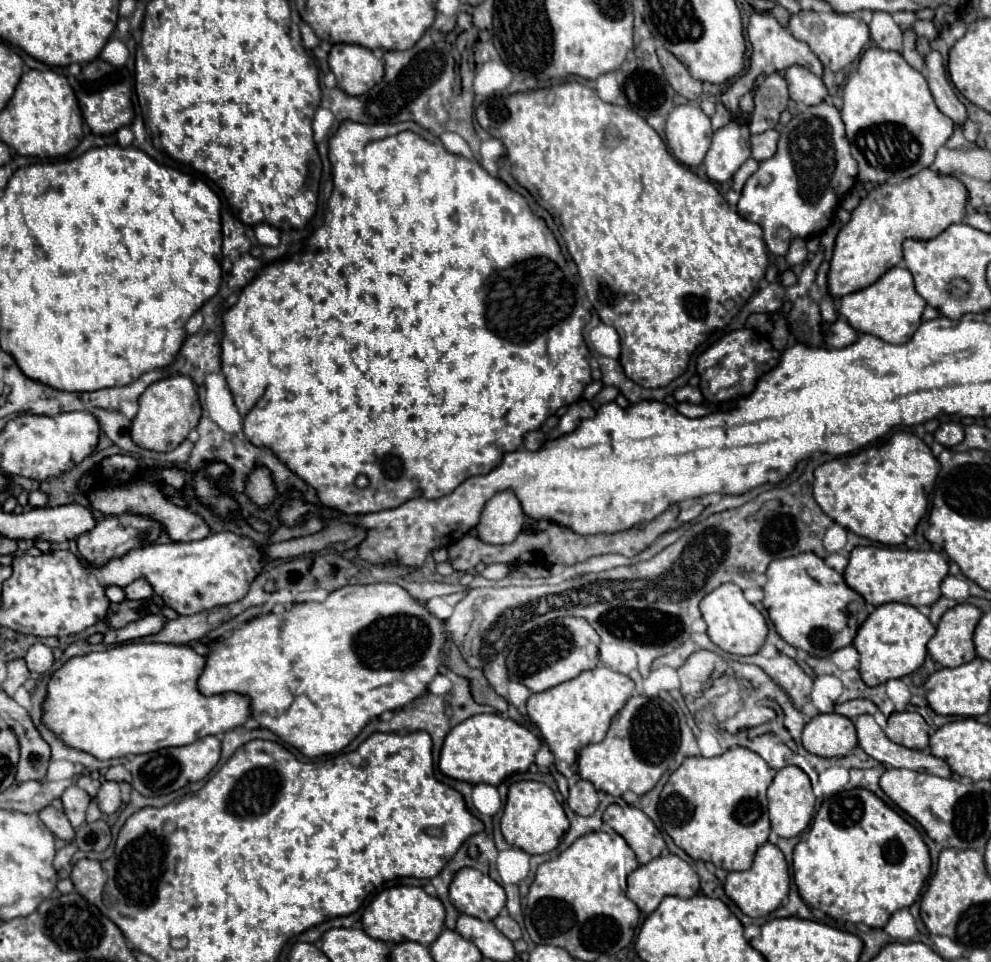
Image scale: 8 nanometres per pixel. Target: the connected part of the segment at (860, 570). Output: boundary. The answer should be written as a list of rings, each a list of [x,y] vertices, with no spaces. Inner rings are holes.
[[[858,546],[850,554],[850,562],[844,572],[846,584],[860,592],[872,606],[902,602],[910,606],[932,606],[940,596],[940,584],[948,576],[948,562],[936,550],[898,550],[884,546]]]

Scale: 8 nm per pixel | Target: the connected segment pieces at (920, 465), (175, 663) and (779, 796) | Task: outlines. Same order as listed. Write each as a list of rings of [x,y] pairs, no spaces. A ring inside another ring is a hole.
[[[894,432],[884,444],[870,446],[868,450],[860,450],[856,454],[842,456],[832,462],[824,462],[814,470],[814,498],[818,506],[842,528],[880,542],[884,546],[898,546],[914,532],[916,524],[928,510],[928,494],[934,486],[936,474],[940,470],[938,460],[932,456],[930,448],[910,432]]]
[[[128,642],[128,644],[120,644],[114,646],[110,650],[102,650],[102,652],[90,652],[86,656],[76,656],[72,660],[68,660],[66,664],[60,666],[60,670],[56,670],[48,682],[48,698],[44,702],[44,724],[54,730],[68,746],[88,752],[92,756],[96,756],[98,760],[110,760],[110,758],[120,758],[120,756],[128,756],[128,754],[144,754],[144,752],[154,752],[160,748],[168,748],[168,746],[184,746],[184,744],[192,744],[198,738],[210,736],[210,734],[224,734],[230,732],[236,726],[242,726],[248,716],[250,716],[250,698],[246,694],[236,694],[236,692],[226,692],[226,694],[214,694],[214,696],[204,696],[198,690],[198,678],[206,668],[206,658],[196,654],[190,646],[180,646],[180,644],[148,644],[148,642]]]
[[[786,766],[776,772],[774,782],[768,788],[768,810],[772,830],[782,838],[798,836],[812,820],[814,814],[814,794],[810,786],[810,778],[798,766]]]

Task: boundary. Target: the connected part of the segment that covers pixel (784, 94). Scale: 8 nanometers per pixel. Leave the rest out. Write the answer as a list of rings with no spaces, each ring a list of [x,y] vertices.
[[[770,74],[754,94],[754,112],[748,124],[752,134],[760,134],[778,124],[780,114],[788,106],[788,84],[782,74]]]

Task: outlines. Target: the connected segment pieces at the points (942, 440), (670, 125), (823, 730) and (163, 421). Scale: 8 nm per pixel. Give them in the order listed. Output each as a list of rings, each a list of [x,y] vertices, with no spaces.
[[[946,422],[934,432],[934,440],[942,446],[956,446],[964,438],[964,428],[958,422]]]
[[[680,104],[668,114],[666,142],[684,166],[698,166],[710,148],[710,118],[694,104]]]
[[[836,712],[814,716],[802,734],[802,746],[816,756],[846,756],[856,746],[854,722]]]
[[[170,376],[150,384],[138,398],[138,404],[140,408],[132,420],[130,436],[140,448],[156,452],[172,452],[180,442],[186,440],[188,432],[196,428],[202,414],[196,386],[188,376]]]

